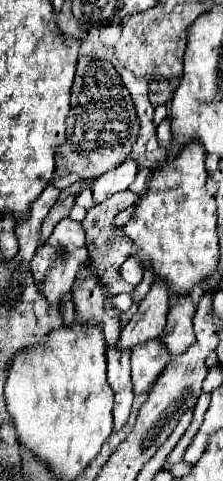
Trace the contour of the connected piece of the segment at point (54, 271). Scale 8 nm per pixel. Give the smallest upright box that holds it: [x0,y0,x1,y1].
[32,219,88,307]

